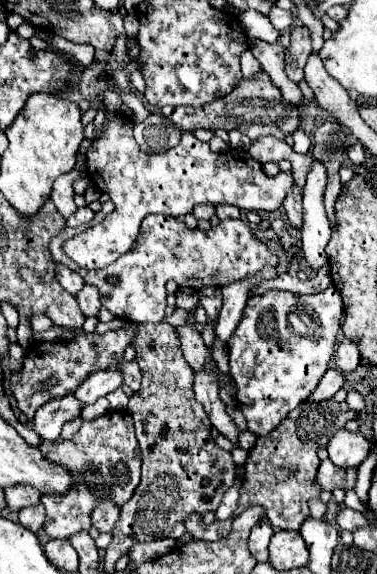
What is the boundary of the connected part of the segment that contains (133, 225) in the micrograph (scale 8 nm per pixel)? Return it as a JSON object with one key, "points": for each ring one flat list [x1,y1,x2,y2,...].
{"points":[[111,116,87,150,87,172,101,192,109,194,115,210,97,226,79,232,63,242,63,252,81,268,99,270,127,252,137,240,139,226,147,214,185,216,197,204,233,204,243,210,271,212,281,206,295,180,291,172,267,176,261,164,247,152,211,152,209,144,185,132,179,144,163,154,145,154,133,138,133,124,127,116]]}

